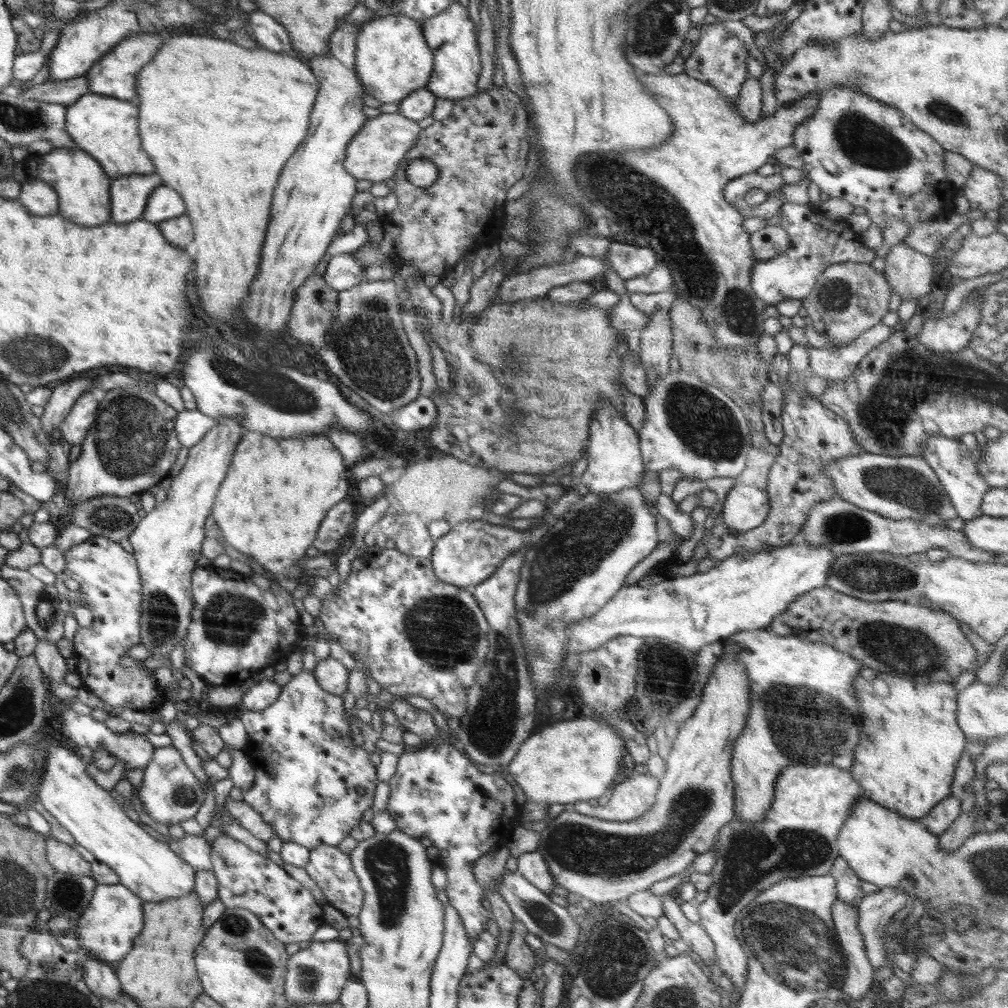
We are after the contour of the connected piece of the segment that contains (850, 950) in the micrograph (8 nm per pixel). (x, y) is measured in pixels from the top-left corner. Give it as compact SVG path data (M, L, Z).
M836 899L832 905L832 918L847 961L846 978L840 990L846 995L846 1004L860 1000L874 982L874 967L864 949L864 937L858 929L859 905L849 905Z

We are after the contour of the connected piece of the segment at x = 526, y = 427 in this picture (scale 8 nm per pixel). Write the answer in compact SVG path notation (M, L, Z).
M402 264L402 266L398 266L397 273L401 276L401 279L404 280L404 284L406 284L406 288L408 288L408 294L409 298L412 303L412 308L410 310L411 313L413 313L415 316L424 316L426 320L428 320L429 324L431 325L429 327L429 332L432 334L432 338L434 338L434 342L438 343L438 346L442 348L443 352L446 356L446 362L449 366L449 372L450 372L450 389L444 391L440 391L438 388L435 392L435 395L438 396L438 400L440 400L440 403L437 408L437 419L435 422L435 425L430 429L430 442L432 443L432 446L434 448L440 450L440 452L444 452L444 454L450 454L450 456L454 456L454 458L458 458L458 460L462 460L462 462L466 462L466 464L472 464L472 466L478 466L480 468L493 468L498 469L500 471L504 472L522 472L522 474L541 474L542 476L546 474L550 474L553 472L553 470L558 470L565 466L566 464L572 462L578 461L584 452L588 450L589 446L589 440L590 440L590 419L593 418L593 414L595 413L595 408L597 408L598 404L596 404L596 399L598 399L598 396L600 396L600 399L606 399L606 401L610 401L612 405L615 406L617 409L617 412L621 414L621 416L624 417L623 412L623 400L624 397L621 394L621 391L626 390L626 386L622 384L622 378L620 378L620 361L624 359L626 356L635 355L630 351L628 348L628 344L626 344L626 340L623 340L623 344L619 343L619 337L622 337L619 332L620 330L614 330L614 326L610 326L610 316L608 316L608 310L600 309L600 308L594 308L594 306L590 306L590 308L582 308L582 306L577 306L574 304L570 305L562 305L558 302L552 302L552 300L548 300L547 297L545 298L538 298L538 299L524 299L521 301L513 302L512 304L507 304L506 302L502 302L502 304L492 304L490 305L490 308L486 309L486 312L482 313L480 317L478 317L478 321L474 324L470 324L470 321L466 321L466 324L450 324L446 325L445 323L442 323L441 314L442 314L442 304L440 303L440 299L434 295L432 290L426 286L424 283L424 274L420 273L416 268L413 268L412 266Z

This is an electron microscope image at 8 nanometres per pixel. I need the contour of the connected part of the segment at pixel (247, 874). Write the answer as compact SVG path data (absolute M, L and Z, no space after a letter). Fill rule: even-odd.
M226 835L213 840L210 852L219 900L226 908L242 907L257 914L280 942L286 945L312 940L314 932L325 924L323 906L298 880L268 857Z

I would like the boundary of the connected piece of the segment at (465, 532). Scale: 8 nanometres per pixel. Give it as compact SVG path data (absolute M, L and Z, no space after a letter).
M483 518L456 521L448 533L437 538L430 556L432 570L444 583L471 589L485 581L500 563L520 548L530 548L548 532L551 524L544 524L527 531L516 530L504 525L492 525Z

